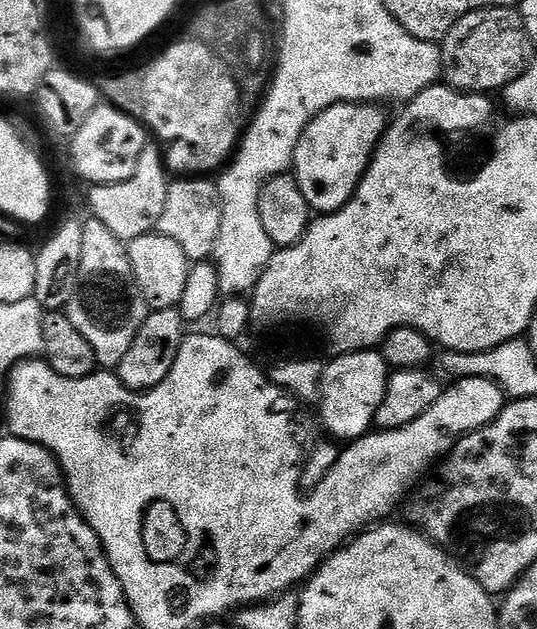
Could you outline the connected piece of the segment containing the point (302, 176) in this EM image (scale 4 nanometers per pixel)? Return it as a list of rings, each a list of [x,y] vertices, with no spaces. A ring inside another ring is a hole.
[[[340,102],[327,108],[299,136],[292,173],[307,200],[310,211],[318,215],[334,214],[350,200],[369,168],[369,159],[387,129],[387,117],[380,105]]]

